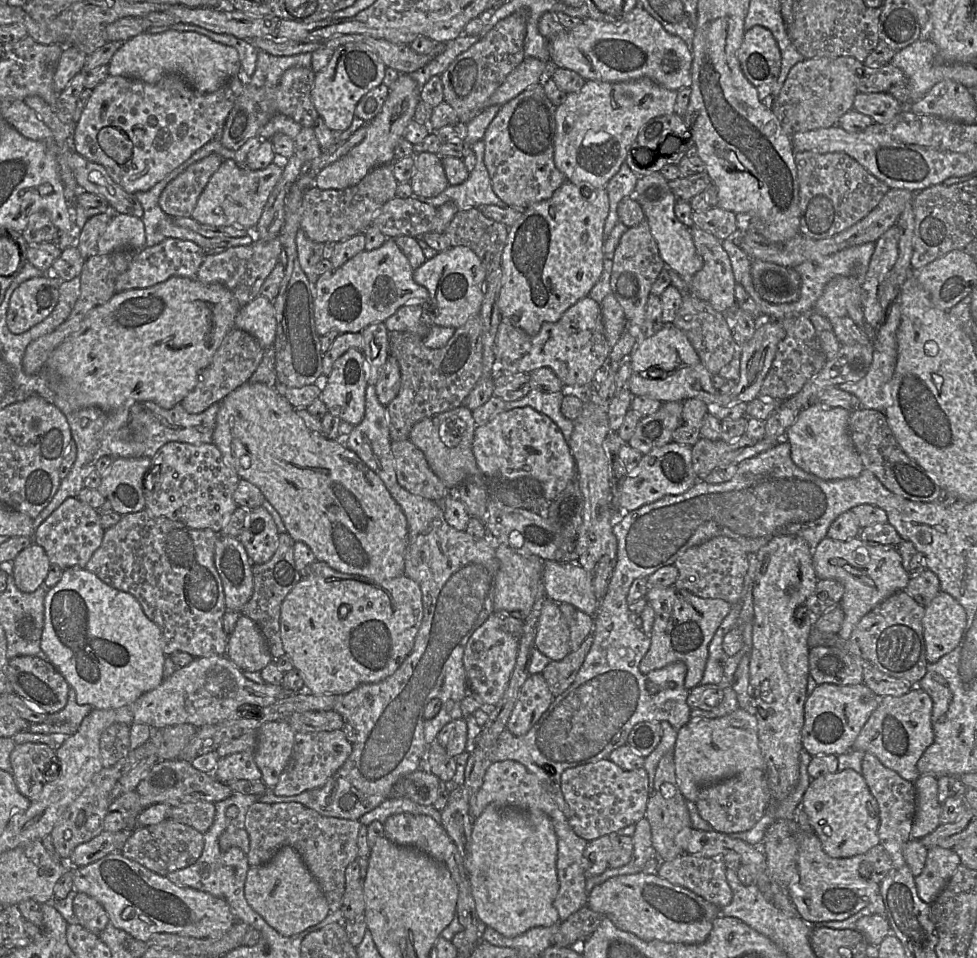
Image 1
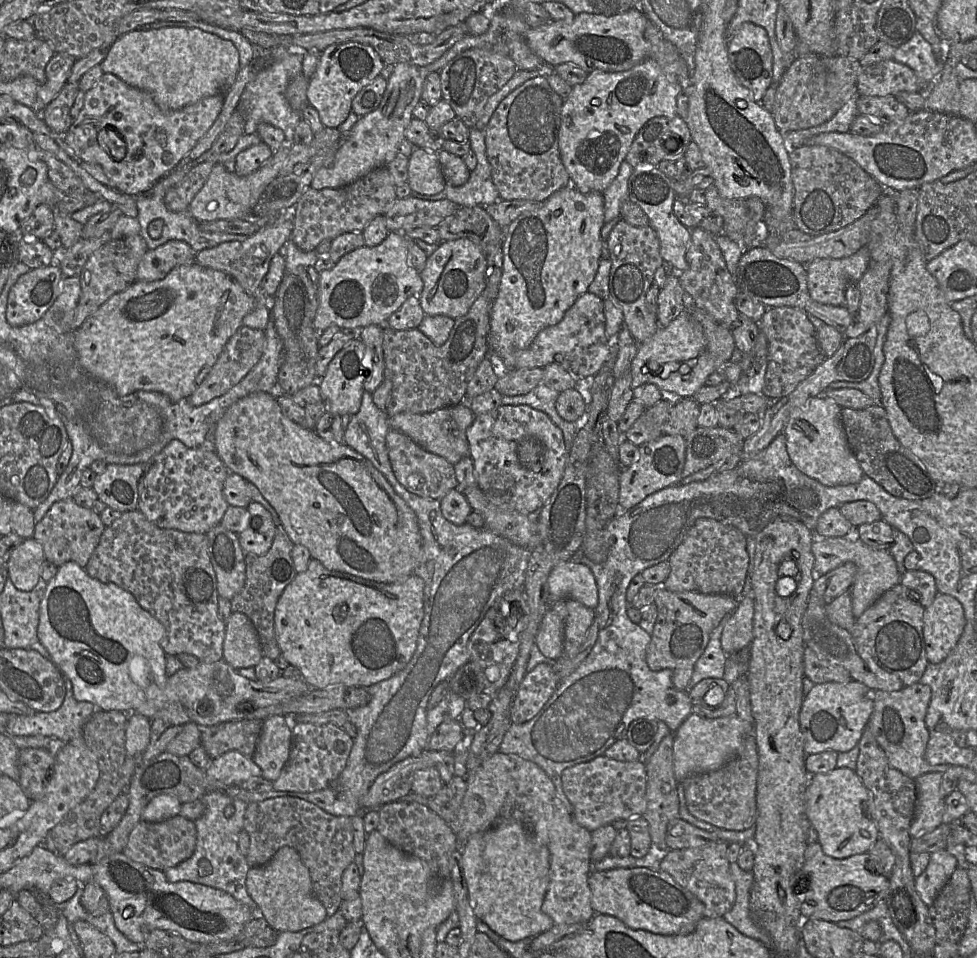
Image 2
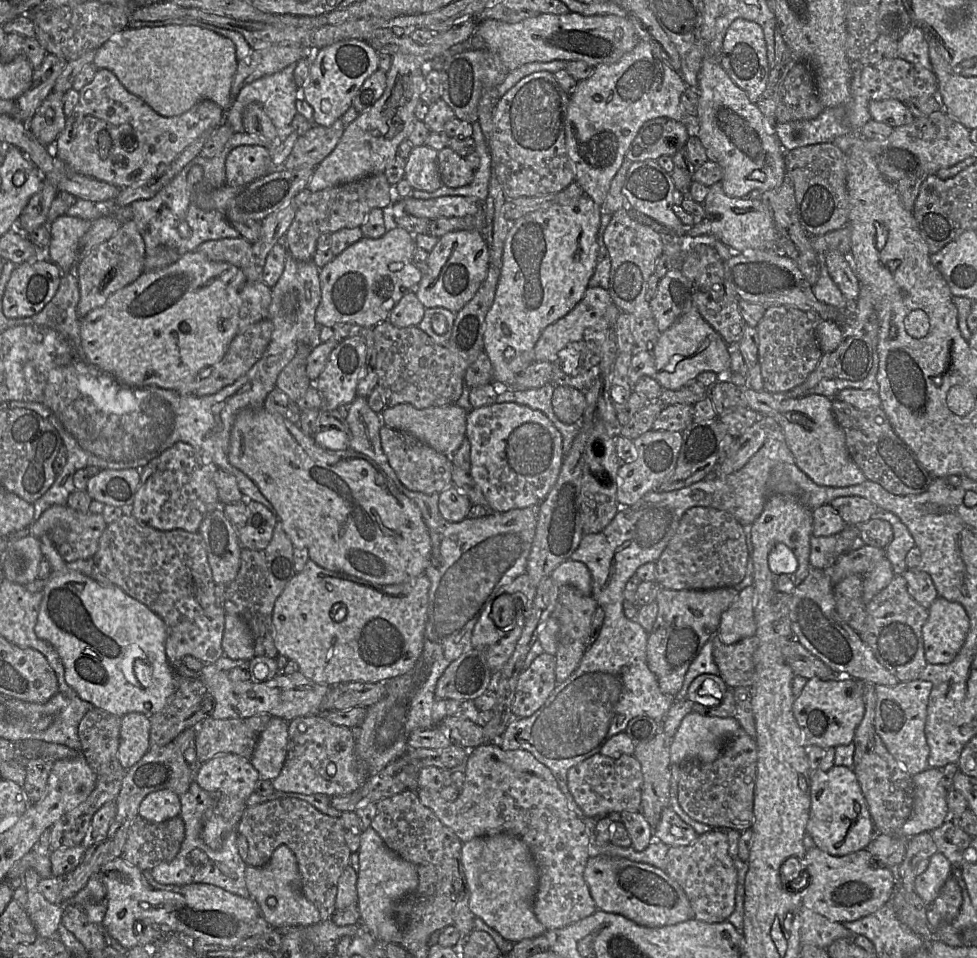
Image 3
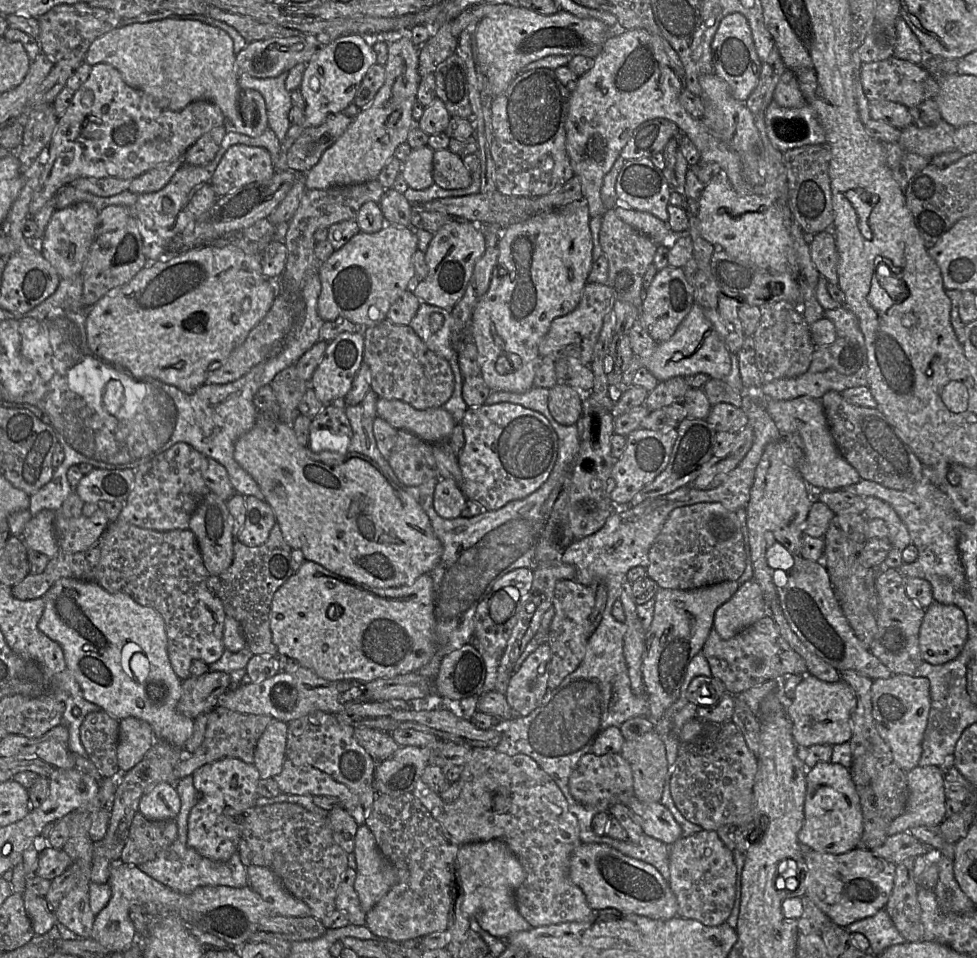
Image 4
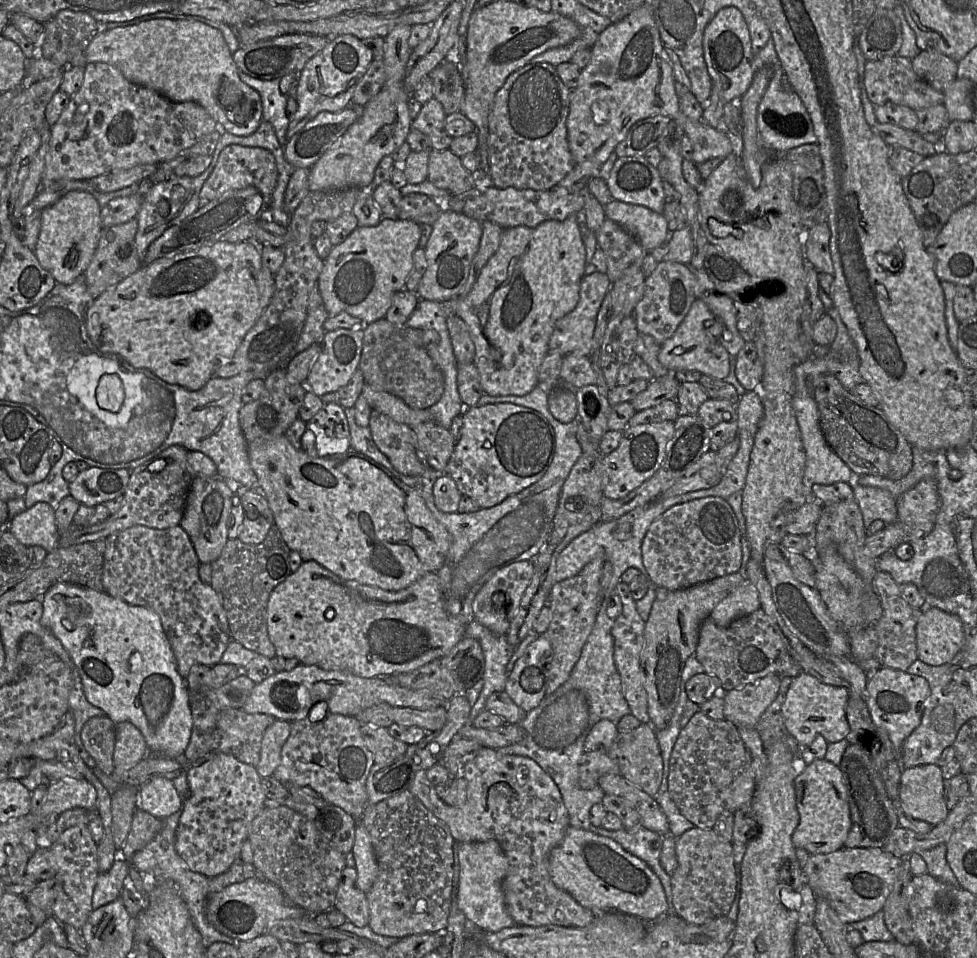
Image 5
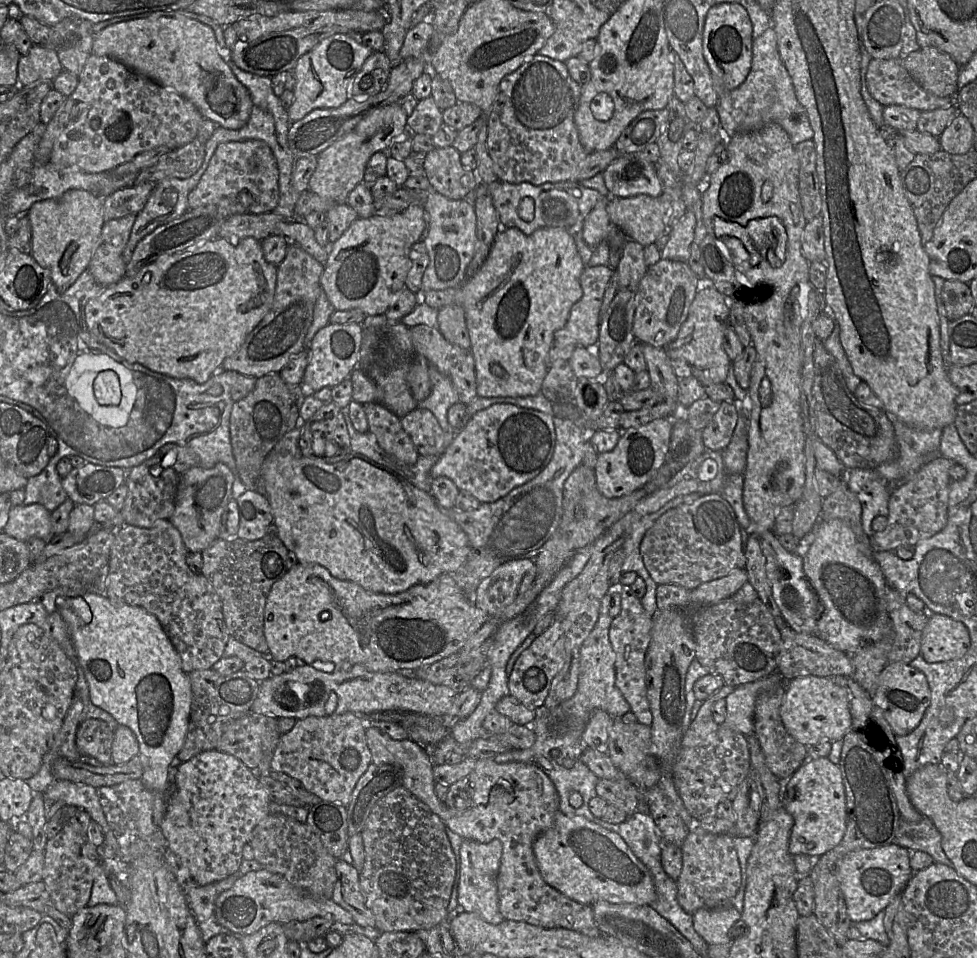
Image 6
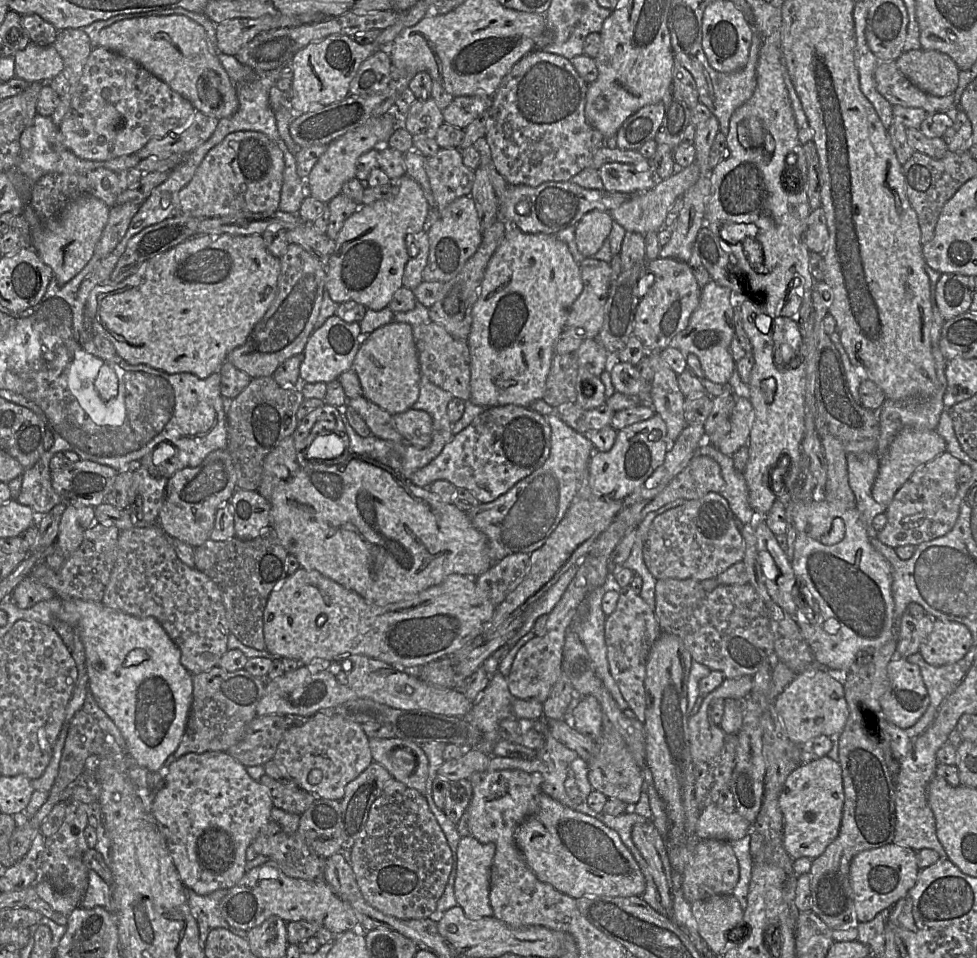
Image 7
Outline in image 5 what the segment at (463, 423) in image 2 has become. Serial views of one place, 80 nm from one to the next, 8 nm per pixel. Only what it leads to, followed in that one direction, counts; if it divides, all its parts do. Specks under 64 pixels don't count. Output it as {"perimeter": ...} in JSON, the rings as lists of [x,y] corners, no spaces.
{"perimeter":[[[367,383],[363,386],[361,396],[372,409],[387,415],[398,423],[414,426],[434,420],[428,409],[413,409],[399,397],[376,390]]]}

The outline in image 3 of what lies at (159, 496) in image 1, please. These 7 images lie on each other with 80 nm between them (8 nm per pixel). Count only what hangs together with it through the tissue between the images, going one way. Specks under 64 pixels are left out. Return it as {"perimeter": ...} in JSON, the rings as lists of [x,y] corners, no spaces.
{"perimeter":[[[177,442],[158,457],[151,460],[141,469],[140,482],[135,493],[130,514],[142,525],[150,526],[160,531],[181,529],[197,533],[201,522],[207,514],[219,507],[224,507],[219,500],[214,474],[218,466],[203,452],[188,443]]]}

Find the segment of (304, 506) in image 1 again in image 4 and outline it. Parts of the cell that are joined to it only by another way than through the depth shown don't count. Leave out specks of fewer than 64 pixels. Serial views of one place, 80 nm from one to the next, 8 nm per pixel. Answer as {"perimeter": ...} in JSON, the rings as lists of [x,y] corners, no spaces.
{"perimeter":[[[258,413],[254,427],[242,435],[235,444],[234,458],[236,462],[248,473],[258,484],[265,501],[274,511],[276,522],[280,526],[286,543],[292,549],[301,549],[305,560],[320,564],[325,569],[349,578],[357,583],[375,588],[394,588],[408,586],[425,573],[430,573],[440,562],[443,546],[436,537],[429,517],[420,504],[409,495],[403,488],[403,484],[397,484],[390,476],[369,456],[349,452],[339,454],[330,451],[315,453],[308,446],[301,445],[291,424],[272,420],[269,416]]]}

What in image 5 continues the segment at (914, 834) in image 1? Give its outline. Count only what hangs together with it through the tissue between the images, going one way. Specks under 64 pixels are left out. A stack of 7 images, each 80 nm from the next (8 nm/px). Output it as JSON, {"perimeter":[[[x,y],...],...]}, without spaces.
{"perimeter":[[[938,764],[917,765],[903,770],[898,808],[918,820],[936,826],[950,810],[944,798],[944,776]]]}

